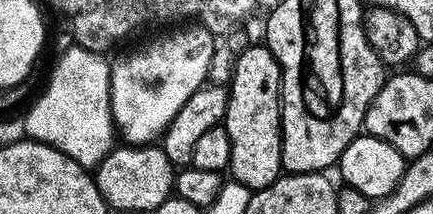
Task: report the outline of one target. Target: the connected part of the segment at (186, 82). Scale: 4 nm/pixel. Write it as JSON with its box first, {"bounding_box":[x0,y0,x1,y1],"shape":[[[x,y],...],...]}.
{"bounding_box":[110,25,218,145],"shape":[[[180,25],[177,31],[168,31],[157,39],[141,45],[137,51],[129,53],[125,59],[111,64],[110,70],[110,109],[112,121],[125,144],[148,145],[159,140],[164,130],[176,120],[176,115],[190,101],[195,91],[205,86],[204,78],[209,77],[218,55],[218,39],[203,25]]]}

